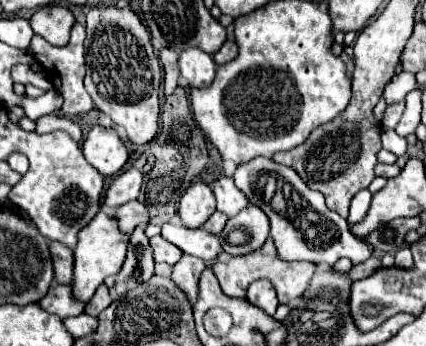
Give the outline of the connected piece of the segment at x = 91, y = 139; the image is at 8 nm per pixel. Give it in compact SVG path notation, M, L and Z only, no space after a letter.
M93 126L83 140L83 154L87 162L103 176L117 174L127 162L127 148L113 128Z

